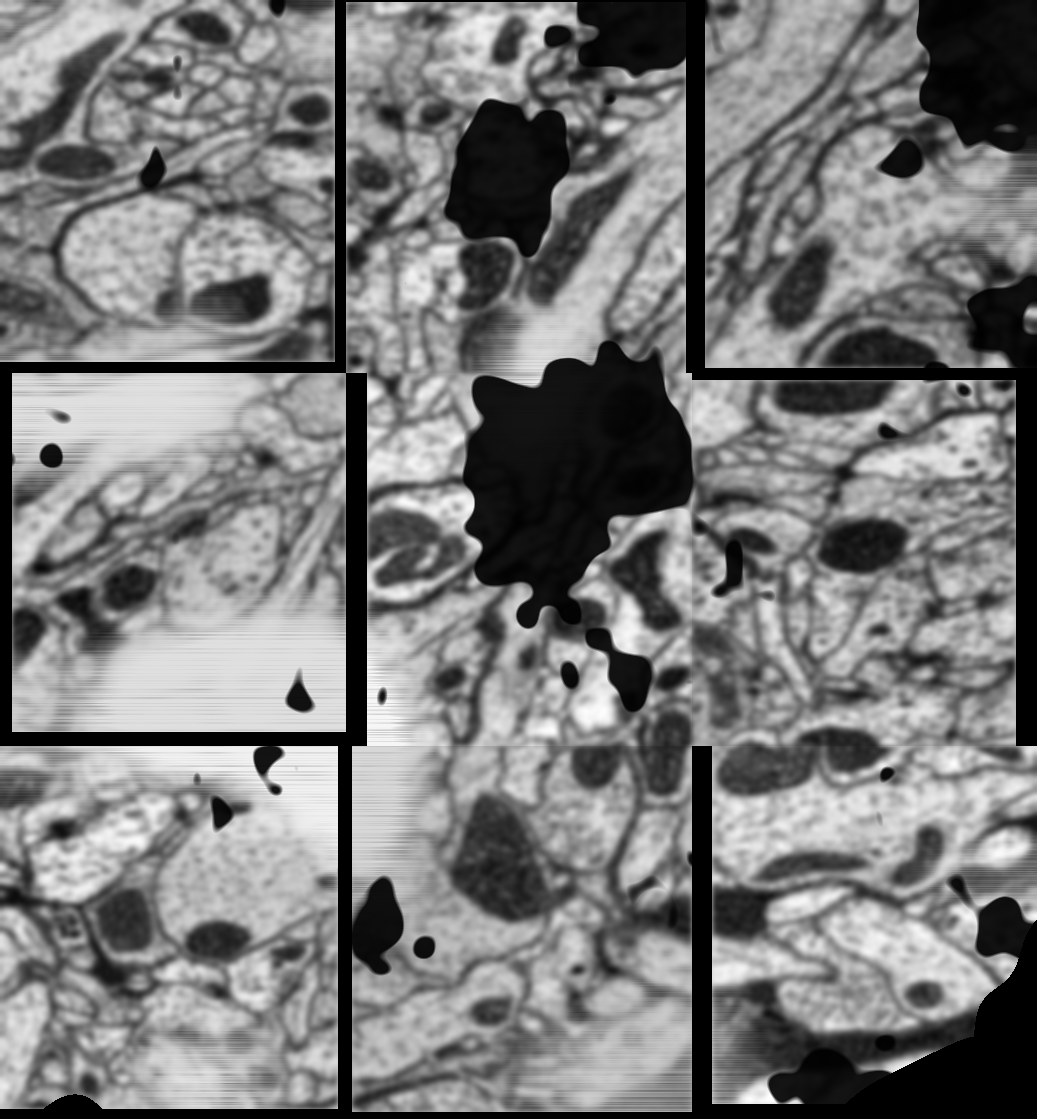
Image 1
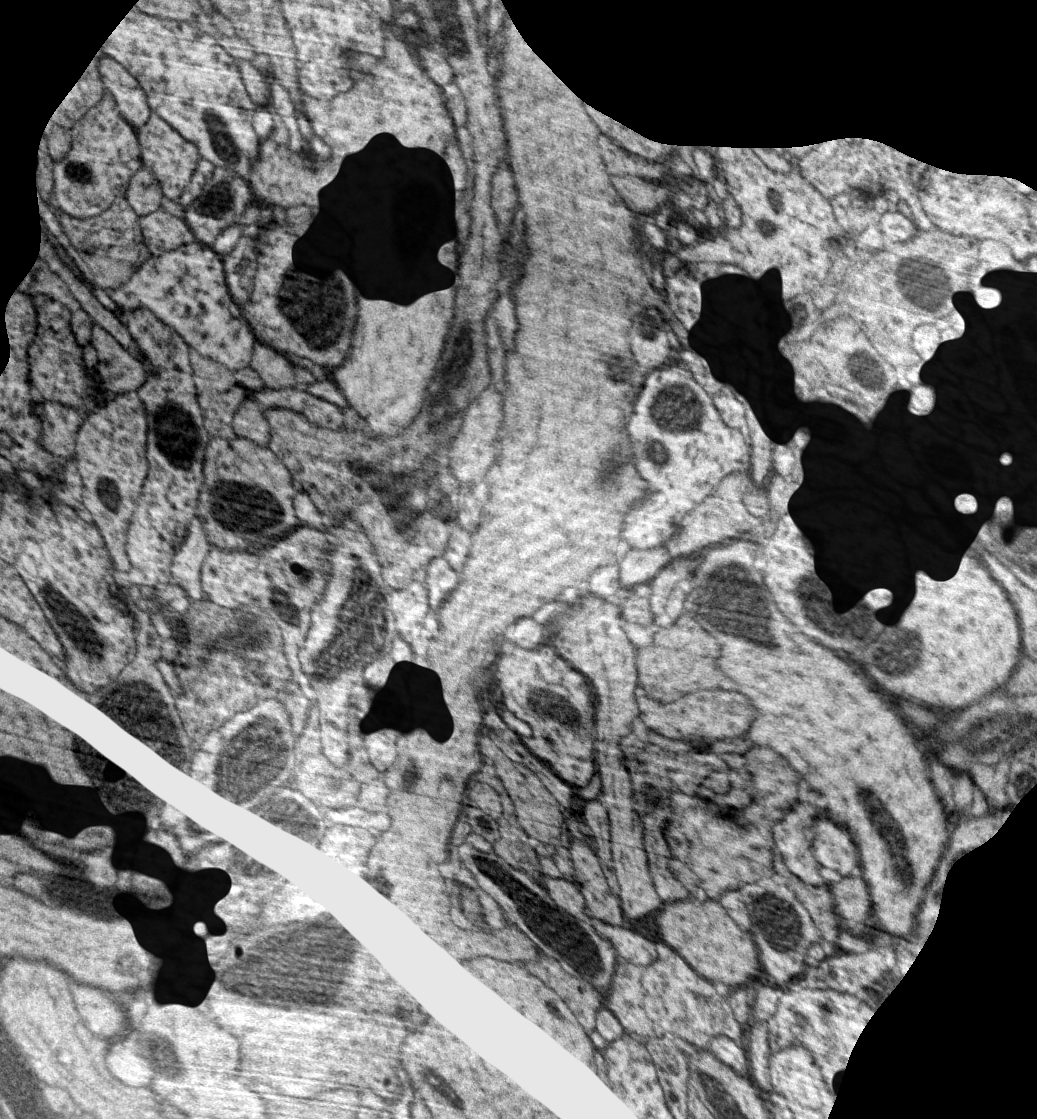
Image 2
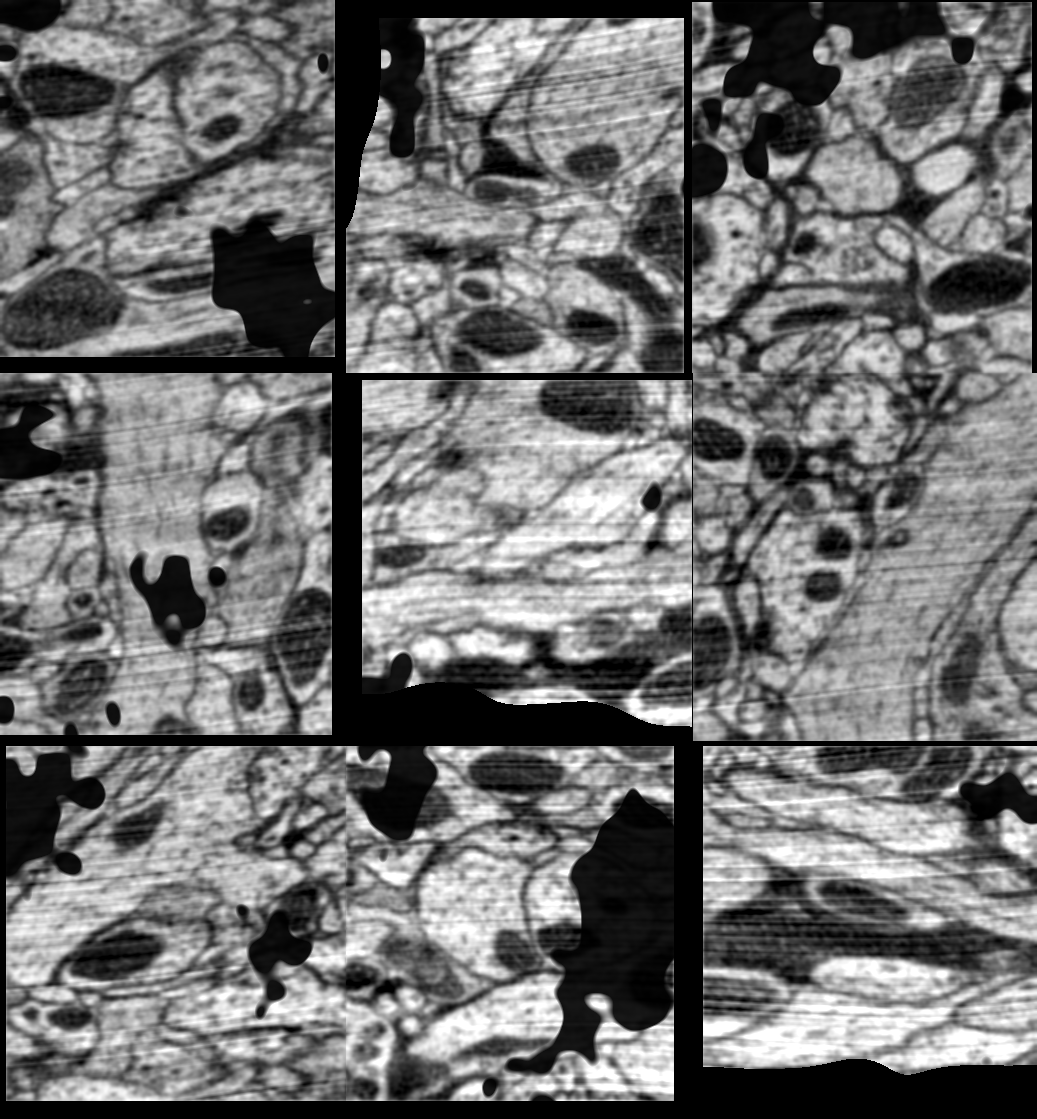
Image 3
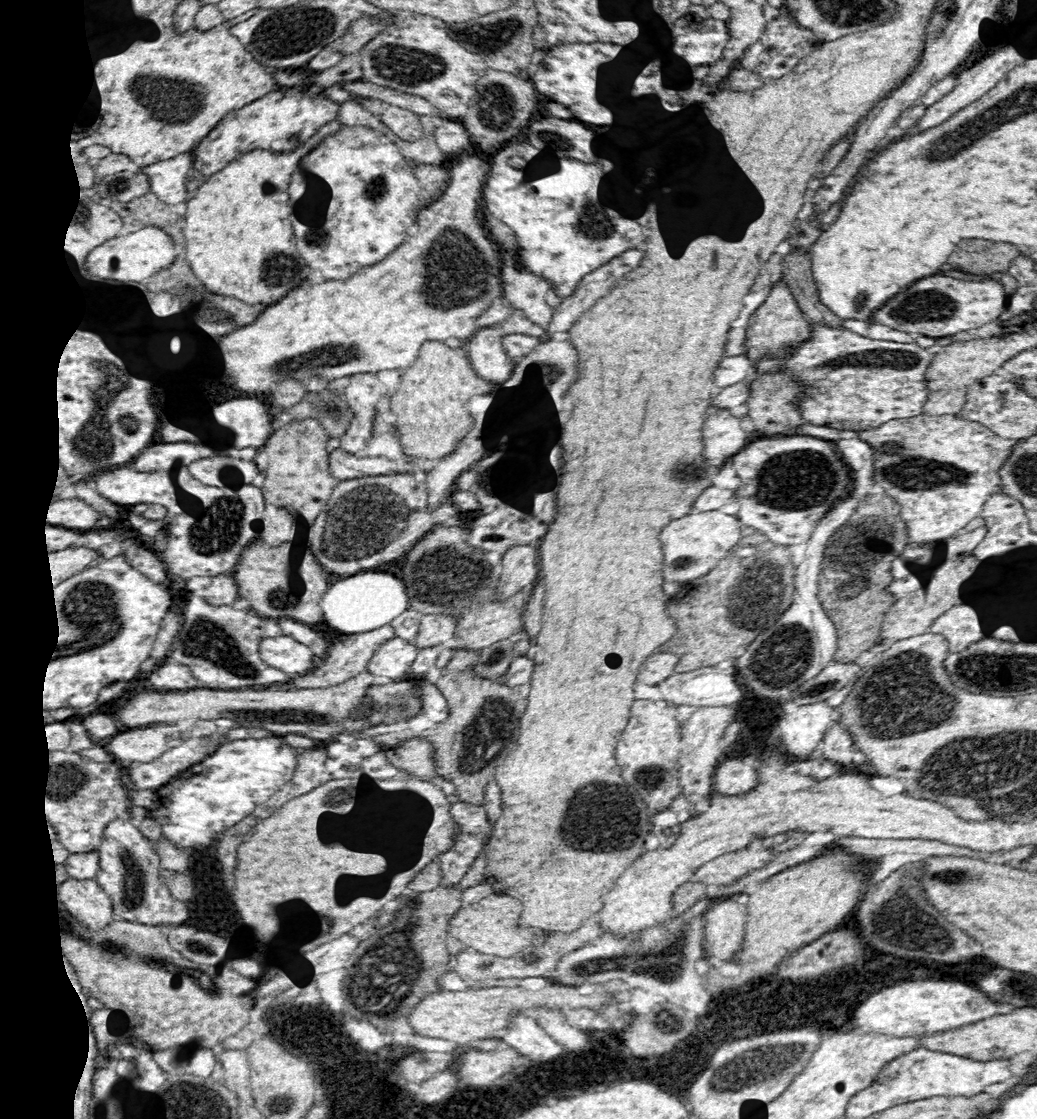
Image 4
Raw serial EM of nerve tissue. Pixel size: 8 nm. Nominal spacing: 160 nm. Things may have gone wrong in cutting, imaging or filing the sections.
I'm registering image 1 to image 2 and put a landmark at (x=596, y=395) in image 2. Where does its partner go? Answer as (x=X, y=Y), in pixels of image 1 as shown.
(x=542, y=303)

